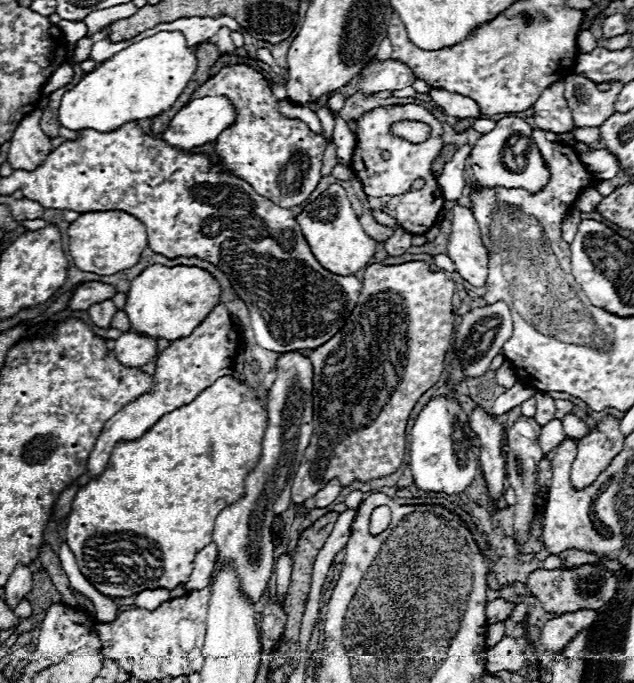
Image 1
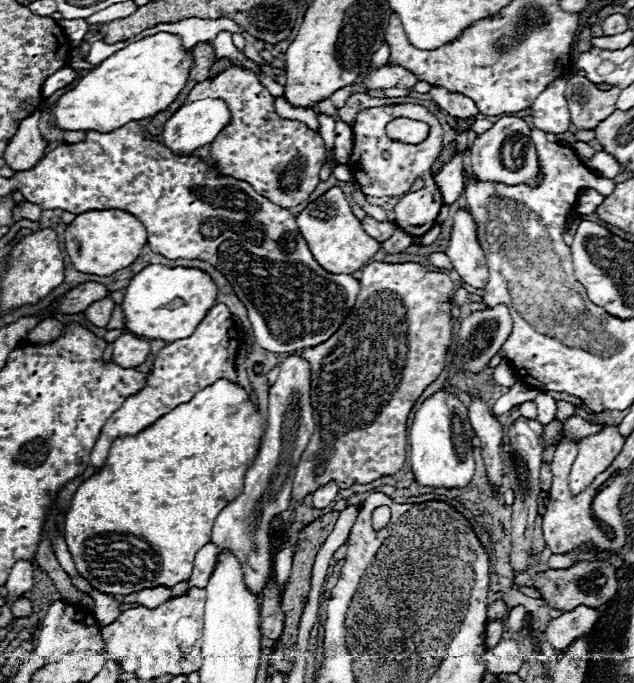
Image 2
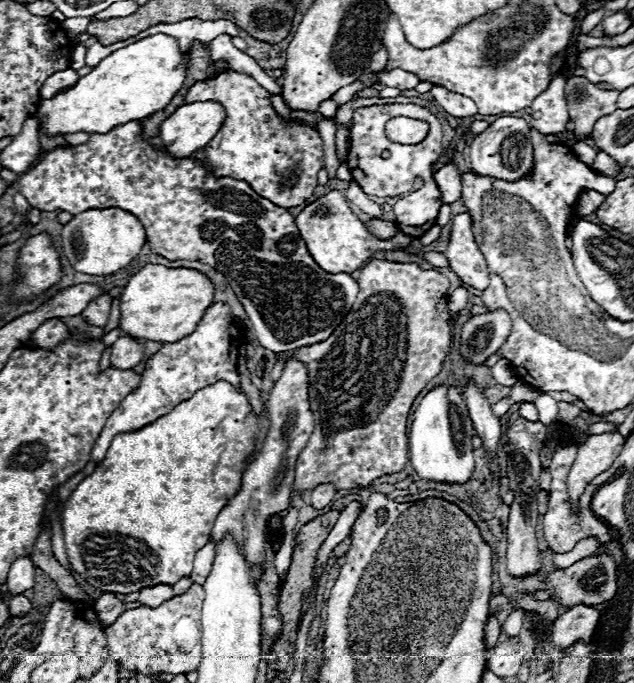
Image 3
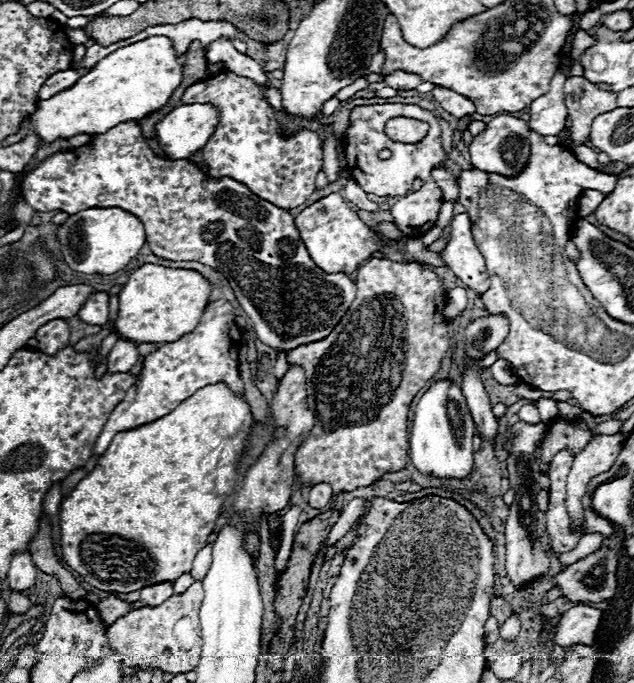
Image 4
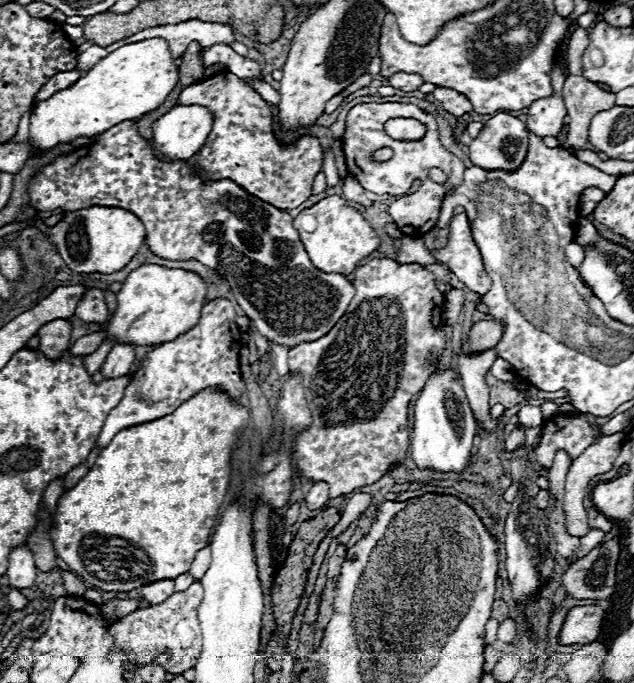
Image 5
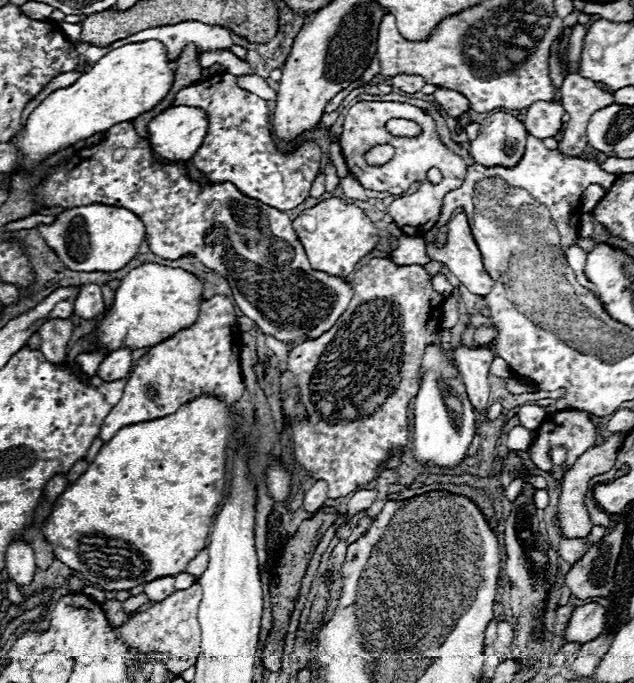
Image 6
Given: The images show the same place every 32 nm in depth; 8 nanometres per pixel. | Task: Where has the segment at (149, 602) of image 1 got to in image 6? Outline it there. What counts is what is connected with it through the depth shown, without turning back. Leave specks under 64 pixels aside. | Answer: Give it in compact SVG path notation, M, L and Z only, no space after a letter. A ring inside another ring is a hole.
M166 576L164 580L154 580L152 584L144 586L144 594L150 602L162 602L174 592L174 578Z

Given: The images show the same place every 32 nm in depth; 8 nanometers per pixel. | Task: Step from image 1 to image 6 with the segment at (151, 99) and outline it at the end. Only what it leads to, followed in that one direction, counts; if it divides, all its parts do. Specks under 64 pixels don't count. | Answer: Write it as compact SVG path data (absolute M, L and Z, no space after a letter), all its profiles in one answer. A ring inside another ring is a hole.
M160 40L126 44L108 52L72 86L52 92L32 110L24 134L10 140L24 148L22 168L32 168L60 148L72 146L82 138L106 132L114 124L134 120L140 114L152 110L170 92L174 76L176 66L172 60L168 60L166 48Z

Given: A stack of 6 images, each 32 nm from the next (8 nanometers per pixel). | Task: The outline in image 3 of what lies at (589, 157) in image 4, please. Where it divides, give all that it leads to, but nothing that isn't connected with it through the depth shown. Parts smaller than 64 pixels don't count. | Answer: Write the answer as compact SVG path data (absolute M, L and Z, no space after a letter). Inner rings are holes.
M576 142L576 144L572 144L572 152L576 152L576 156L584 162L584 164L592 164L592 160L594 160L594 148L590 148L588 144L584 144L584 142Z

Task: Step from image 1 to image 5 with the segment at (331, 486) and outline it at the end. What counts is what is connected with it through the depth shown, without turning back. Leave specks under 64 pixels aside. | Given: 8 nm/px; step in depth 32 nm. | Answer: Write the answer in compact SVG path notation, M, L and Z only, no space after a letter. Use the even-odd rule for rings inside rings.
M316 482L306 496L306 506L310 510L320 510L322 506L328 504L328 500L330 500L330 486L326 482Z

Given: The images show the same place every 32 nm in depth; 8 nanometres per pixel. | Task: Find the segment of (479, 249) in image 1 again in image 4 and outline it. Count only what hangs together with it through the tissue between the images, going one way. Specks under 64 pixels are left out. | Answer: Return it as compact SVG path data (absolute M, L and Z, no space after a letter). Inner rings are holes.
M456 214L450 222L450 240L442 252L446 266L472 290L486 292L490 278L486 272L484 256L480 254L474 236L472 222L468 214Z

